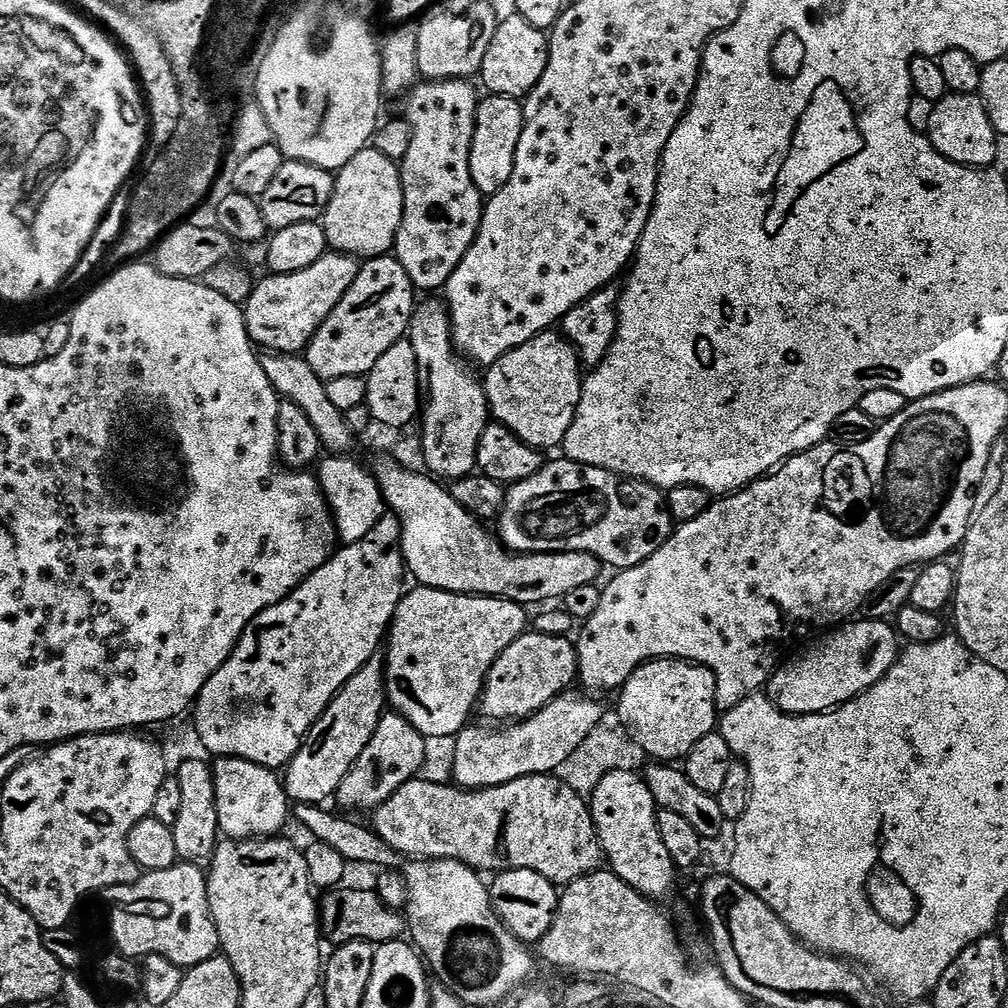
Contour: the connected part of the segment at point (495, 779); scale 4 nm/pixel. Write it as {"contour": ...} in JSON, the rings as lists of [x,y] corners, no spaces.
{"contour":[[[569,690],[549,702],[534,715],[509,723],[507,726],[496,726],[491,732],[488,728],[463,728],[454,737],[456,744],[452,748],[452,776],[461,788],[493,788],[506,782],[514,782],[527,776],[546,776],[555,773],[556,767],[578,746],[586,736],[598,726],[606,711],[599,699],[591,695],[579,696],[576,690]]]}

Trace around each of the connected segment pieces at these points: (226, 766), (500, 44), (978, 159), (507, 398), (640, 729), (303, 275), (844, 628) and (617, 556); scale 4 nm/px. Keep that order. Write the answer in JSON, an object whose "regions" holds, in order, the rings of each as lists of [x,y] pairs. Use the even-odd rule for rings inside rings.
{"regions":[[[[225,756],[212,764],[212,777],[214,798],[218,802],[218,826],[227,839],[263,840],[283,833],[280,831],[284,823],[290,820],[290,801],[281,777],[273,769]]],[[[509,14],[496,25],[494,38],[490,38],[490,50],[482,58],[478,80],[488,87],[487,91],[494,96],[527,97],[529,92],[538,86],[548,61],[549,37],[541,29],[530,26],[526,18]]],[[[953,92],[943,96],[934,104],[934,114],[930,114],[926,135],[938,154],[956,164],[964,164],[967,168],[992,168],[995,165],[998,137],[979,95]]],[[[556,330],[522,342],[510,354],[498,358],[482,376],[491,419],[506,426],[531,448],[559,449],[574,422],[582,394],[582,365],[574,346]]],[[[671,658],[649,660],[633,672],[618,696],[622,725],[653,761],[683,761],[706,734],[717,731],[716,679],[709,668],[700,664]]],[[[329,250],[314,262],[314,266],[306,266],[306,270],[265,275],[265,280],[253,287],[243,305],[246,330],[253,344],[268,352],[303,353],[322,322],[330,318],[334,306],[338,306],[346,290],[350,290],[354,278],[360,273],[360,266],[357,257]]],[[[856,618],[821,636],[824,637],[801,656],[785,659],[767,682],[766,694],[774,706],[790,716],[817,716],[820,712],[841,708],[878,683],[902,651],[901,637],[887,620]]],[[[567,458],[559,459],[549,459],[544,467],[538,470],[538,474],[534,474],[522,482],[511,485],[505,491],[504,506],[500,509],[498,517],[498,525],[500,524],[498,536],[511,551],[517,554],[526,552],[589,552],[590,555],[600,559],[601,565],[608,566],[608,564],[613,564],[613,569],[623,570],[638,566],[646,558],[650,558],[650,554],[654,554],[654,550],[661,548],[672,537],[674,531],[672,509],[669,507],[667,495],[661,489],[655,488],[653,484],[647,484],[644,480],[634,480],[627,476],[617,476],[616,473],[605,468],[595,468],[589,464],[579,464]]]]}

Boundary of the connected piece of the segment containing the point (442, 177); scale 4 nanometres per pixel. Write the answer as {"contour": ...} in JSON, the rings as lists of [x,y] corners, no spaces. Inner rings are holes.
{"contour":[[[429,80],[417,83],[403,101],[402,119],[410,126],[412,137],[406,158],[399,161],[404,213],[396,235],[394,255],[417,290],[443,289],[458,262],[462,262],[475,242],[484,216],[485,197],[480,195],[478,186],[474,186],[474,178],[470,178],[470,146],[474,142],[478,103],[478,95],[472,86],[467,80]]]}

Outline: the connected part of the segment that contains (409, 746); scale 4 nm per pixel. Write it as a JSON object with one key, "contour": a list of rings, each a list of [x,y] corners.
{"contour":[[[388,710],[380,717],[374,730],[374,738],[366,742],[366,750],[354,758],[354,766],[342,778],[342,786],[338,786],[334,797],[335,803],[344,808],[376,809],[386,798],[393,796],[408,780],[417,779],[421,775],[420,767],[428,756],[429,741],[406,718],[397,712]]]}

